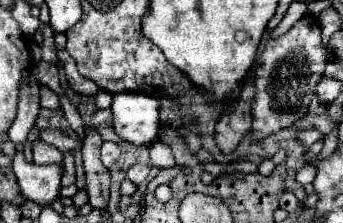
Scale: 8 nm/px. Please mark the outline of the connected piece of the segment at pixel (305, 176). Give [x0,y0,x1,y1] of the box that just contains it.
[297,164,317,186]

